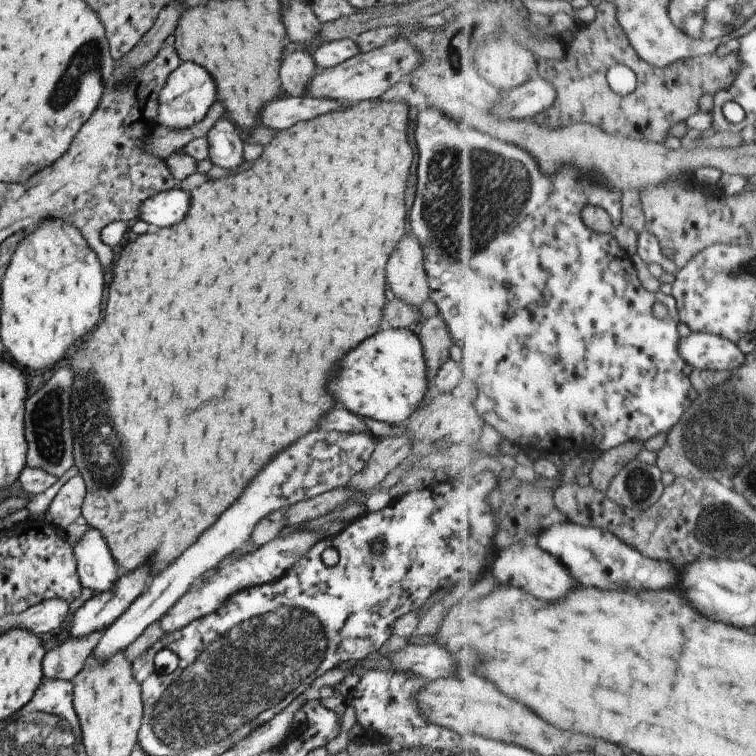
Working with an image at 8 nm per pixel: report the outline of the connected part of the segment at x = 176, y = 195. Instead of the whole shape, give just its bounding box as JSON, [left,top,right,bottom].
[138,189,190,228]

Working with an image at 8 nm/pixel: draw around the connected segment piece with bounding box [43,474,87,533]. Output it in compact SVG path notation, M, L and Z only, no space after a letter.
M80 474L70 478L54 496L43 519L64 533L66 526L82 521L81 508L86 493L84 479Z

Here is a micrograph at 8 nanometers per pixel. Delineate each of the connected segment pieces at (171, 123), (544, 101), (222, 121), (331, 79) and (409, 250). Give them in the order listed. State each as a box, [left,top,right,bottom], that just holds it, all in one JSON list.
[[155,60,217,130],[493,79,558,121],[207,118,242,170],[306,37,420,104],[386,234,429,309]]

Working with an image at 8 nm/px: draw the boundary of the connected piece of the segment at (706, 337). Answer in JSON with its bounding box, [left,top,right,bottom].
[680,332,749,372]

